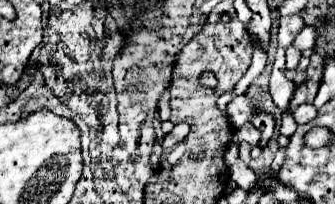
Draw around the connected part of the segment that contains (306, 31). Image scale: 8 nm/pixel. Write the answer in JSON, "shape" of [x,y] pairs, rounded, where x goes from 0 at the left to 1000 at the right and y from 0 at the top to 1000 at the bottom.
{"shape":[[[910,127],[910,137],[887,167],[875,225],[887,225],[893,245],[934,245],[934,235],[940,235],[940,137]]]}

